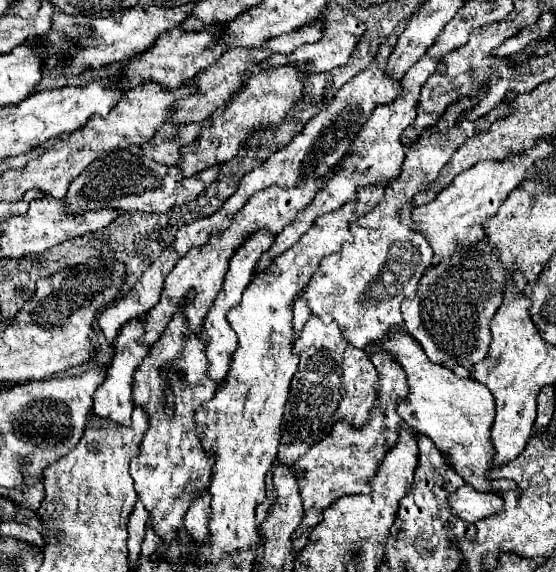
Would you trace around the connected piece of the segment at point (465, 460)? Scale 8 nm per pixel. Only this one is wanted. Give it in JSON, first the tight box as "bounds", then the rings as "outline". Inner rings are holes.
{"bounds":[368,332,516,492],"outline":[[[396,332],[380,342],[372,342],[368,354],[384,350],[388,352],[396,364],[406,372],[408,394],[398,402],[396,412],[400,418],[414,428],[416,432],[428,436],[440,452],[452,452],[452,464],[458,476],[464,478],[476,490],[488,492],[492,490],[508,490],[516,488],[512,480],[488,480],[488,452],[492,452],[492,444],[488,444],[488,424],[492,424],[492,394],[472,378],[458,378],[452,370],[442,364],[434,364],[428,360],[422,346],[408,334]]]}

